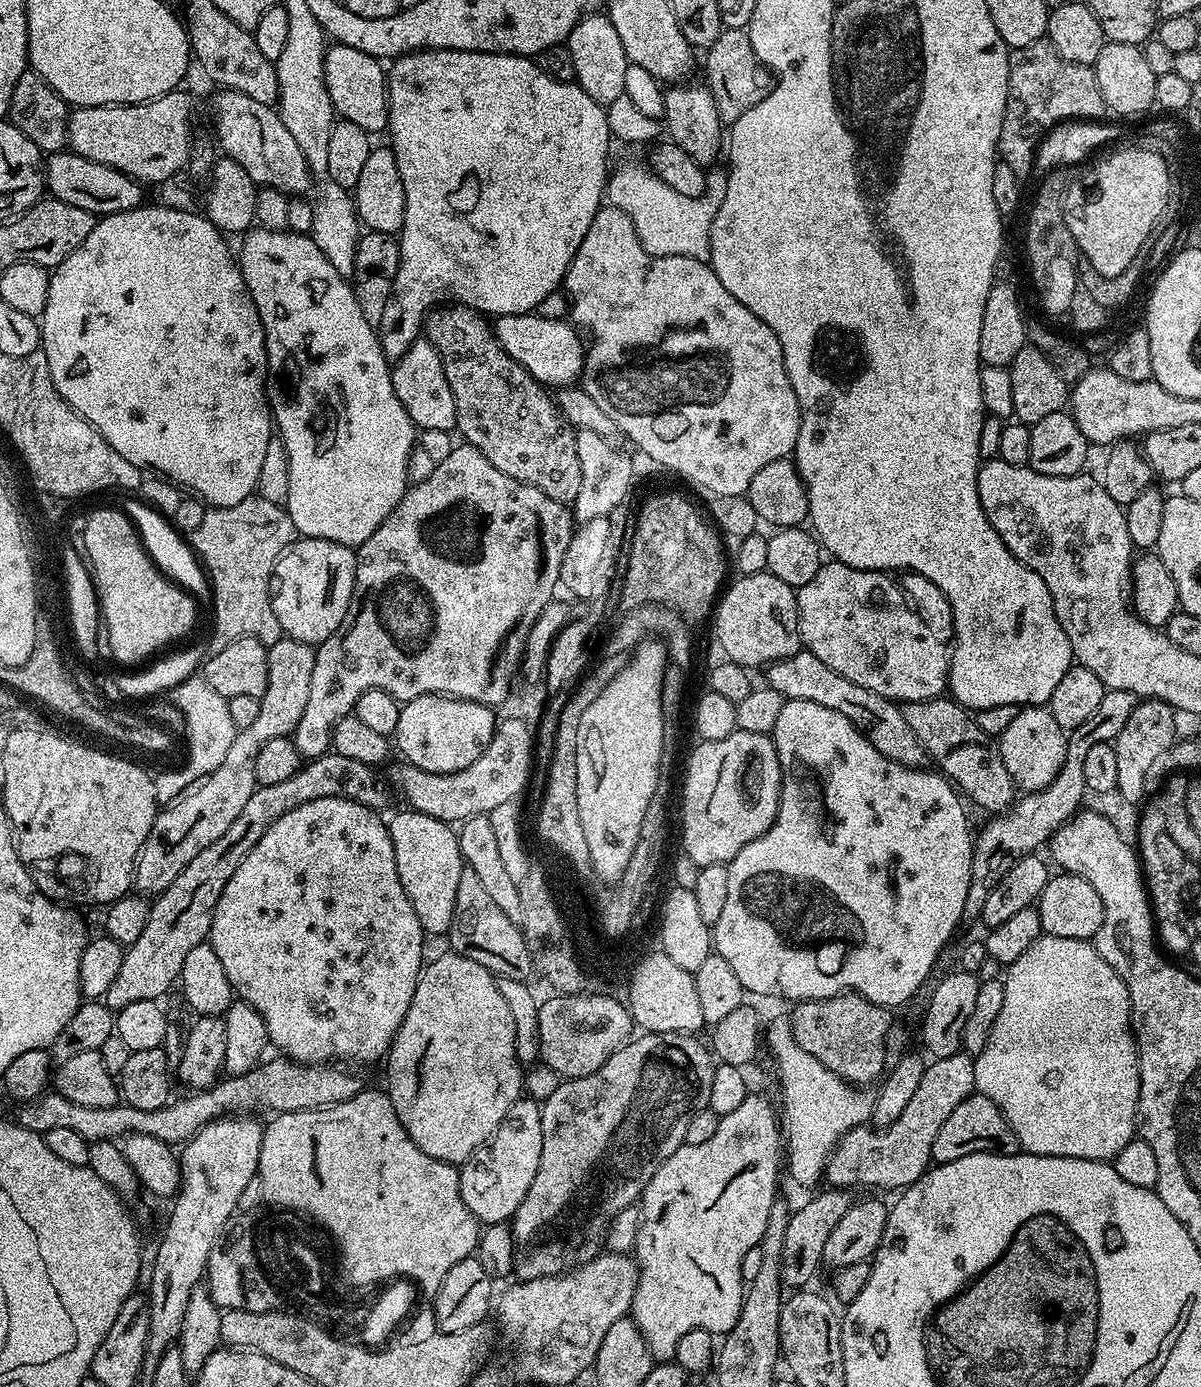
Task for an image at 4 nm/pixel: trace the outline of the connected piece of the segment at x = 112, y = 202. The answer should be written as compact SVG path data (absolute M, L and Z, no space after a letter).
M71 150L54 152L47 157L44 166L44 183L47 191L55 199L70 202L70 206L82 206L82 210L91 212L97 217L138 208L145 199L145 189L140 181L131 180L126 174L102 166L90 158L82 158Z

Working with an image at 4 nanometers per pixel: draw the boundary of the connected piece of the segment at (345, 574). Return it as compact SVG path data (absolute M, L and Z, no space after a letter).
M300 538L281 554L272 571L272 609L287 639L319 646L348 613L356 581L356 553L345 544Z

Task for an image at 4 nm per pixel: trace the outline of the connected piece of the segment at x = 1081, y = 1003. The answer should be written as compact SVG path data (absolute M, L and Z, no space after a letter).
M1041 935L1040 939L1034 942L1034 946L1030 946L1030 950L1026 950L1026 954L1022 954L1022 958L1018 958L1013 964L1007 965L1002 979L1004 982L1002 1010L999 1012L998 1018L990 1030L990 1038L986 1042L986 1046L980 1051L980 1055L975 1057L974 1082L976 1083L976 1092L979 1095L990 1098L990 1102L994 1102L1002 1110L1006 1122L1010 1122L1010 1126L1014 1130L1014 1134L1018 1138L1018 1142L1023 1151L1034 1154L1035 1156L1061 1156L1062 1158L1086 1158L1087 1160L1102 1160L1105 1162L1115 1161L1116 1155L1134 1139L1138 1132L1136 1107L1138 1106L1138 1098L1140 1097L1140 1055L1136 1049L1136 1033L1132 1030L1130 994L1126 990L1126 982L1122 982L1122 978L1118 978L1118 974L1110 966L1110 962L1106 962L1106 958L1102 958L1102 954L1098 954L1095 943L1086 940L1075 940L1074 938L1058 938L1057 936L1045 935Z

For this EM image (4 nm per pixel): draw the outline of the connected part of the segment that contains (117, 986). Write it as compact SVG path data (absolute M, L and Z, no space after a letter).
M329 750L325 756L308 760L293 776L286 778L286 782L256 787L246 807L238 818L234 818L230 830L226 830L218 842L210 842L210 846L206 846L206 850L195 856L190 866L170 882L168 889L151 901L146 927L138 942L127 945L121 955L118 974L114 982L110 982L110 990L106 990L103 1003L119 1010L130 1006L130 1002L164 998L160 996L166 995L179 981L182 962L186 962L190 950L209 939L214 910L218 906L218 898L222 898L222 890L226 890L226 882L234 878L234 870L238 870L238 866L242 866L242 858L258 846L262 834L266 834L282 814L294 810L294 806L302 806L302 802L314 802L314 798L346 798L367 808L384 810L390 788L381 777L381 781L376 777L376 772L373 765L354 762L354 758L346 758L346 754Z

